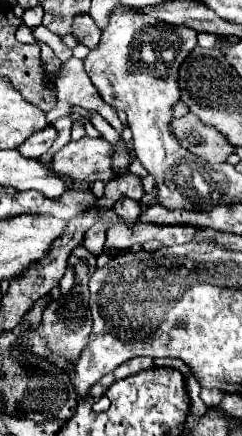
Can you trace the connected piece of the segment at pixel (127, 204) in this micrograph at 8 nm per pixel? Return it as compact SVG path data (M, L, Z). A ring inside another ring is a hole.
M120 199L116 205L114 205L114 213L118 215L120 223L124 223L126 227L134 227L138 223L138 217L142 213L138 201L134 199Z

